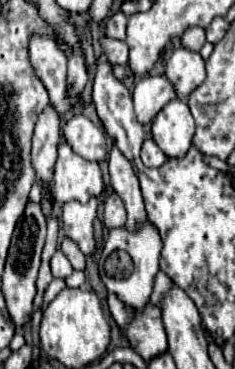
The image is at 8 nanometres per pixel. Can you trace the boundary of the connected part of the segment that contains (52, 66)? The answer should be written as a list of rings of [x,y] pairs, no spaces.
[[[32,34],[28,42],[28,54],[36,76],[42,80],[50,94],[50,102],[58,114],[66,114],[78,104],[78,98],[66,94],[66,54],[52,38]]]

